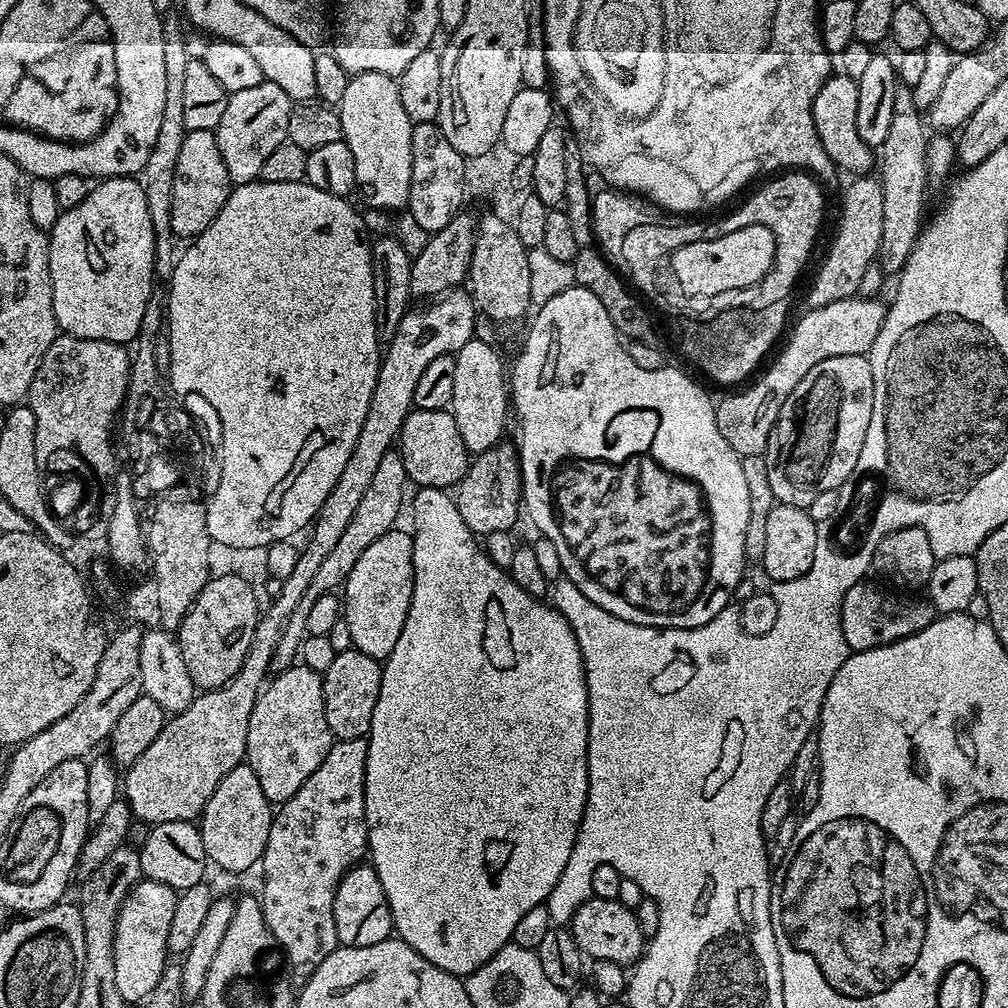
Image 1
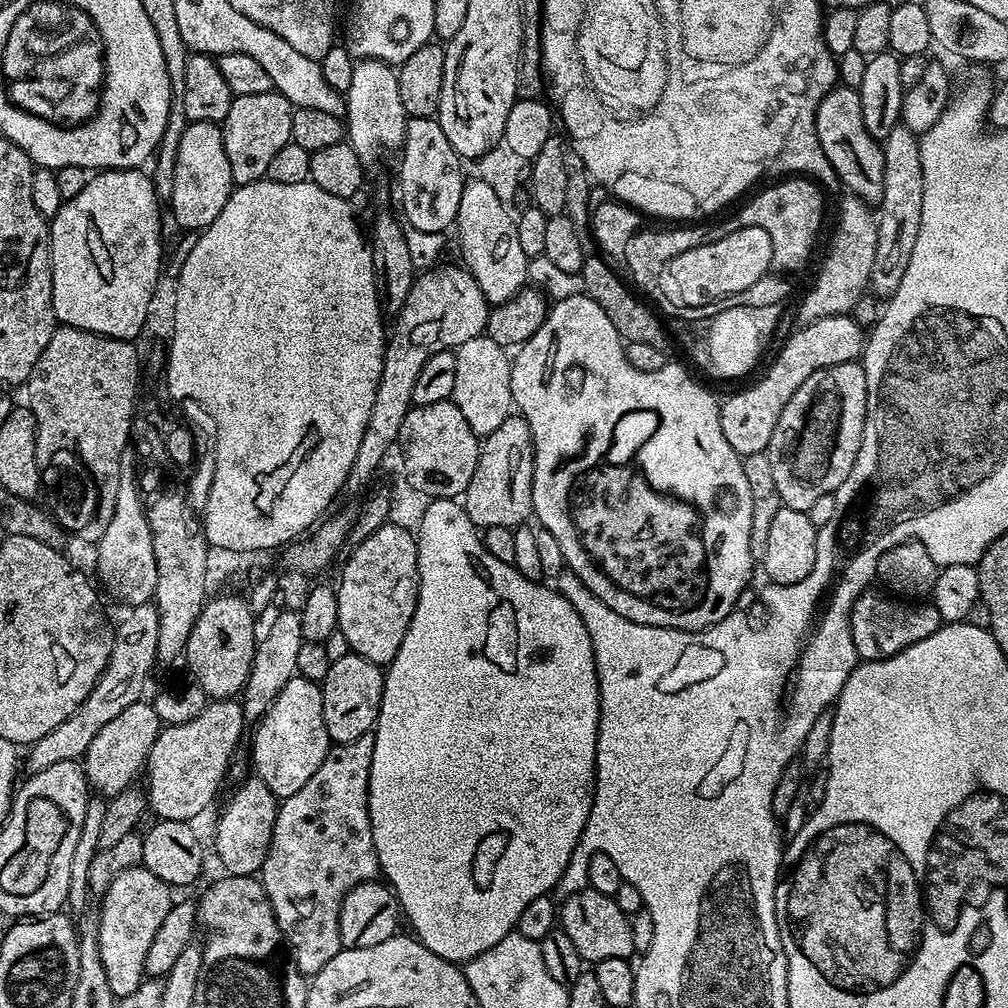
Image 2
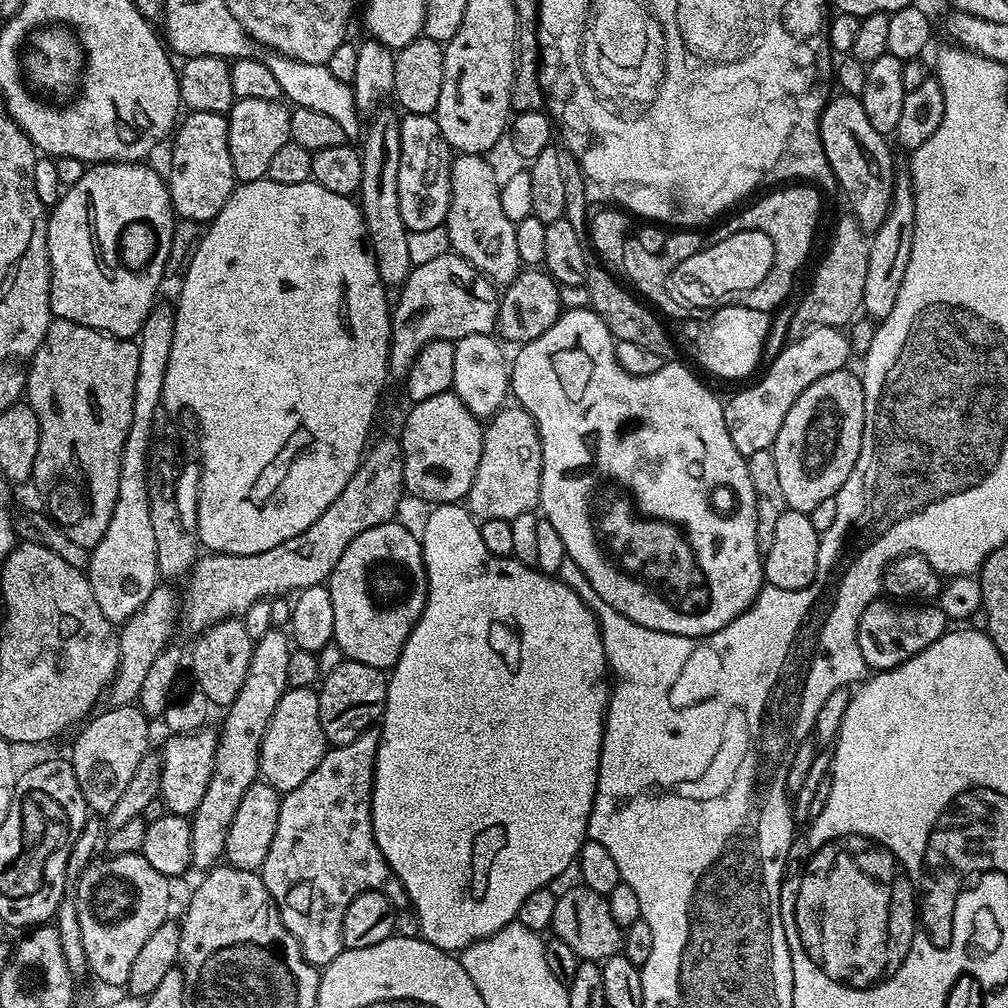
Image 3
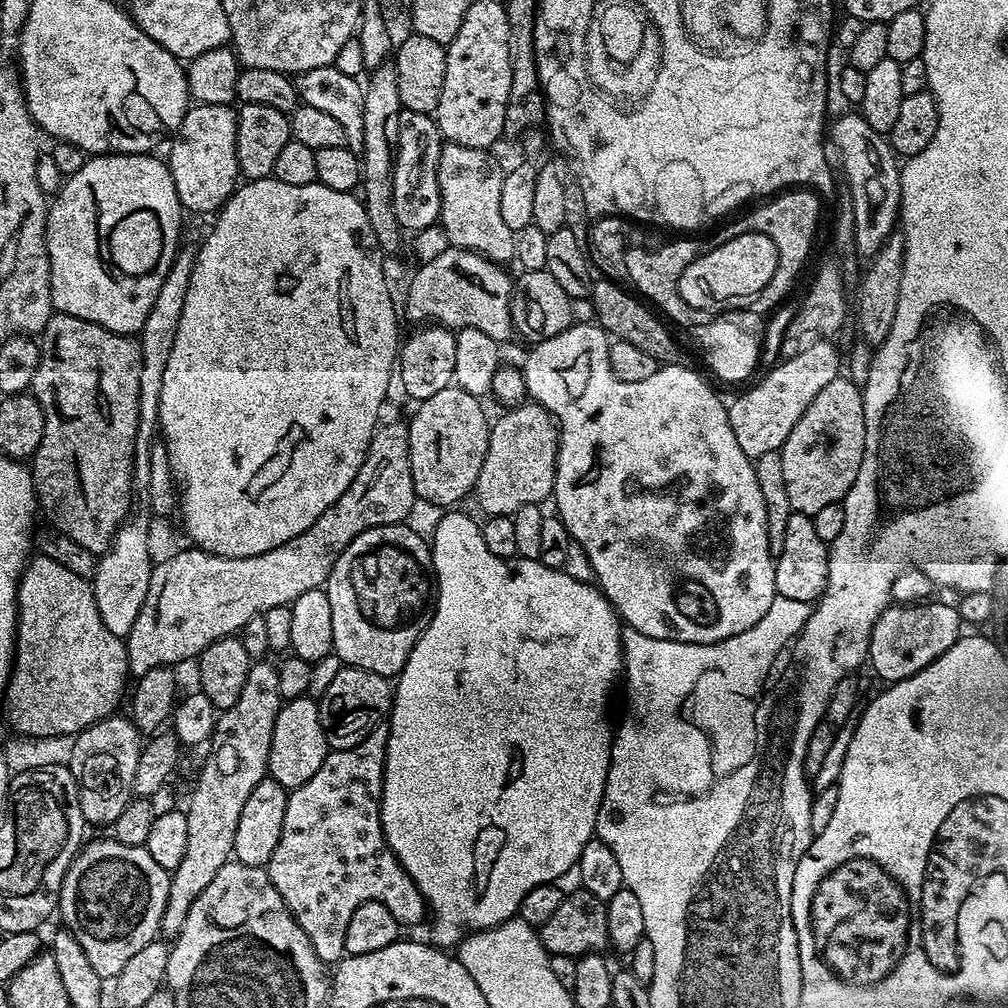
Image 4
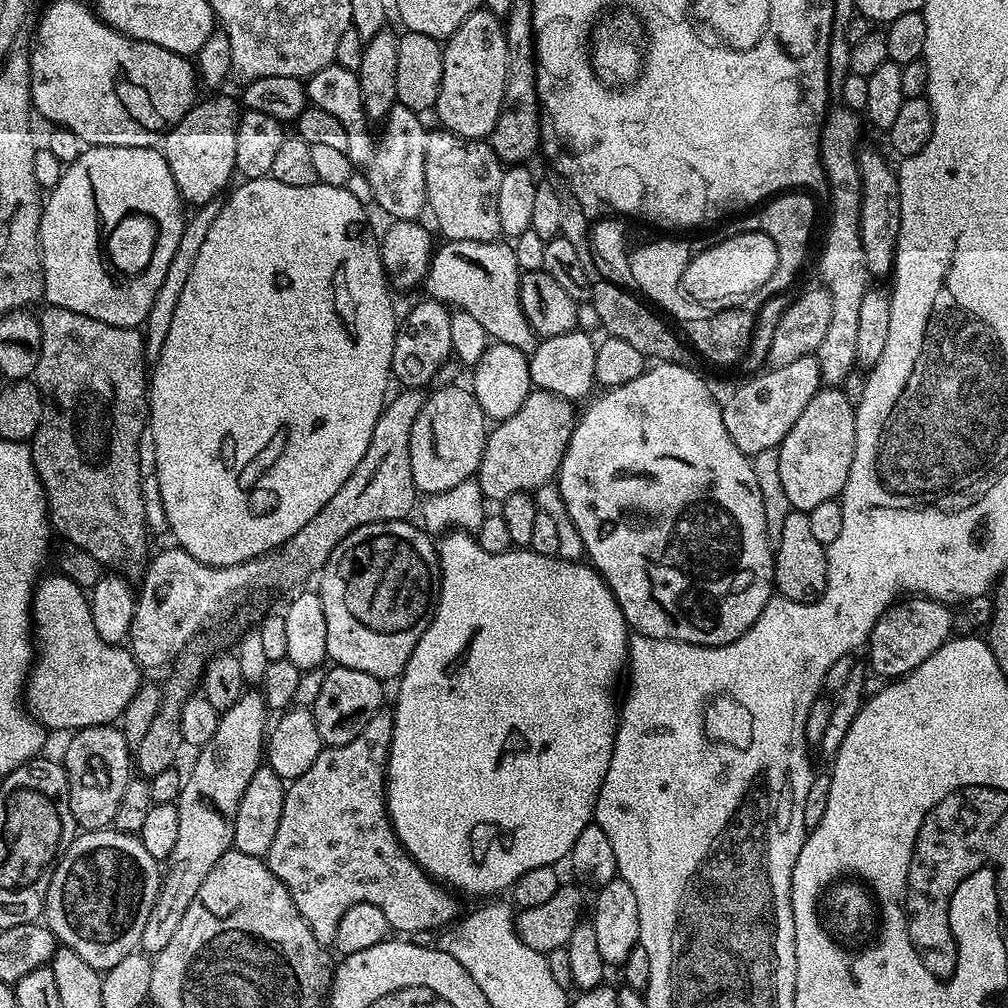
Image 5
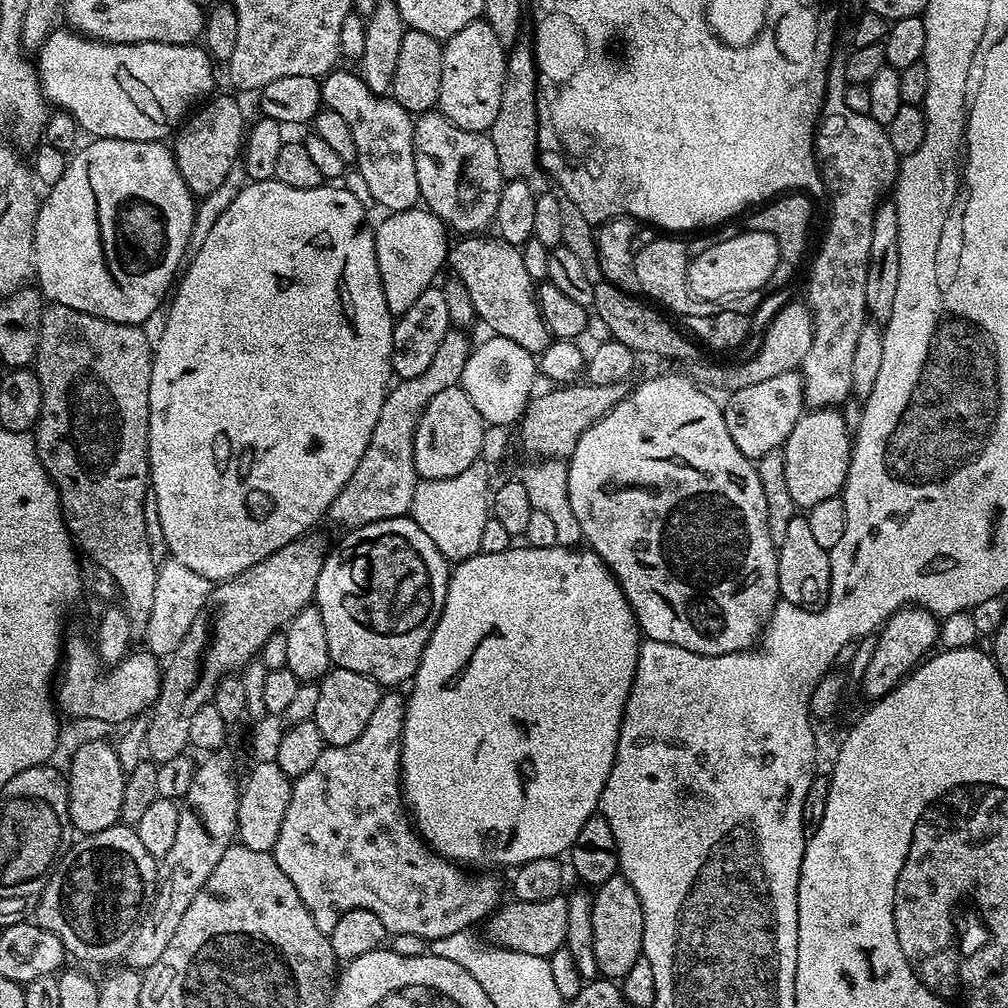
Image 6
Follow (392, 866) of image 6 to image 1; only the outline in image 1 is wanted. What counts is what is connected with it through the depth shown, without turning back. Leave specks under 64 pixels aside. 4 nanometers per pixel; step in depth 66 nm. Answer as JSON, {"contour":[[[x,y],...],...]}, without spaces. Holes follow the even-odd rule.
{"contour":[[[363,736],[350,738],[349,740],[336,740],[332,745],[332,749],[326,754],[326,758],[322,758],[322,766],[318,766],[318,770],[314,770],[314,774],[310,774],[310,778],[306,778],[306,782],[302,782],[302,790],[298,790],[298,794],[294,794],[294,798],[290,798],[286,803],[279,805],[278,811],[272,818],[270,838],[266,842],[266,850],[262,861],[262,869],[264,868],[264,893],[259,893],[258,899],[260,901],[260,909],[263,910],[266,918],[266,926],[274,934],[283,959],[286,961],[287,975],[293,981],[297,980],[296,982],[309,980],[314,974],[314,970],[318,970],[318,966],[322,966],[325,958],[338,946],[336,931],[334,930],[334,894],[336,893],[336,887],[340,885],[341,878],[349,870],[355,868],[357,864],[365,859],[368,852],[368,823],[366,822],[366,810],[364,809],[367,753],[368,742]]]}

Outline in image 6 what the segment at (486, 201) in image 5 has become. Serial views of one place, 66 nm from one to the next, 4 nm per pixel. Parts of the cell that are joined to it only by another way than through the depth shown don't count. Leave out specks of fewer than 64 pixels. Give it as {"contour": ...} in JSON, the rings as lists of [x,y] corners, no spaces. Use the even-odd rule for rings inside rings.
{"contour":[[[439,111],[425,112],[413,123],[414,130],[414,170],[418,174],[418,190],[423,207],[456,234],[480,234],[496,219],[499,198],[506,183],[505,169],[498,153],[494,151],[491,135],[483,132],[468,132],[465,128],[454,126]]]}

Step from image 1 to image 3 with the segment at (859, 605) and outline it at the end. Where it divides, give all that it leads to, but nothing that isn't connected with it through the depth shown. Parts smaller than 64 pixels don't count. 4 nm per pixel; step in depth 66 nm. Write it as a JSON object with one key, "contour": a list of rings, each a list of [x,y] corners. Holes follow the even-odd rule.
{"contour":[[[877,598],[866,606],[858,622],[858,650],[862,650],[865,665],[872,670],[893,668],[926,650],[939,636],[949,631],[948,615],[932,602],[897,602],[892,598]]]}

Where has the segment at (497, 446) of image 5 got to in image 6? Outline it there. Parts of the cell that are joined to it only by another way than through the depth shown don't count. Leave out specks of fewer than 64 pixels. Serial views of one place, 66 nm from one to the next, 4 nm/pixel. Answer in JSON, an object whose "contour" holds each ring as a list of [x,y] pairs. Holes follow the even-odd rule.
{"contour":[[[568,382],[563,386],[552,386],[549,392],[533,395],[521,416],[520,444],[532,458],[568,458],[578,446],[578,438],[594,422],[598,422],[618,402],[622,402],[630,391],[627,383],[610,386],[594,386],[587,382]]]}

